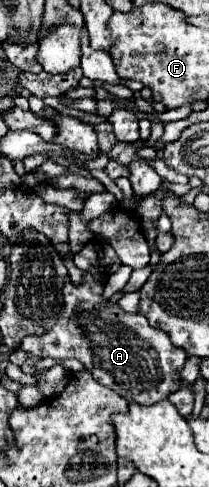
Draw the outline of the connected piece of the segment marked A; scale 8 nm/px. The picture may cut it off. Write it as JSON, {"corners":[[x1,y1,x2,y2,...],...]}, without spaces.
{"corners":[[94,266,84,274,84,280,80,284,72,284,70,276,66,278,62,296,64,296,64,310,58,314,58,322,52,326,52,330,46,330,44,334,32,334,20,342,20,348,28,352,34,358,76,358,84,364,84,368,104,386,110,386,116,394,126,398,128,402,136,404,154,404,158,400,164,400,172,392,172,384,180,380,180,370,186,362,184,350,172,346,168,334,164,330,156,330,148,324,144,314,130,314,120,308,120,304,114,304,102,296,104,292,104,276,92,274]]}

